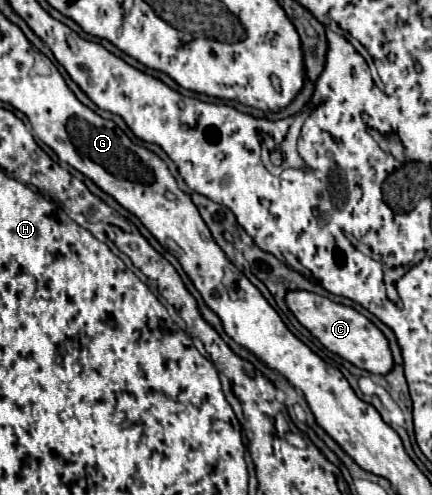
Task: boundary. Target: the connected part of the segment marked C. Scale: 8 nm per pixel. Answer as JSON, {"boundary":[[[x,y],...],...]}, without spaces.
{"boundary":[[[287,291],[285,303],[291,309],[291,313],[297,317],[297,321],[303,327],[307,327],[309,333],[317,337],[323,343],[323,347],[327,347],[331,353],[343,357],[345,361],[369,373],[385,375],[387,371],[391,371],[393,359],[387,339],[365,315],[357,313],[353,307],[345,307],[341,303],[335,303],[327,297],[309,291]]]}

